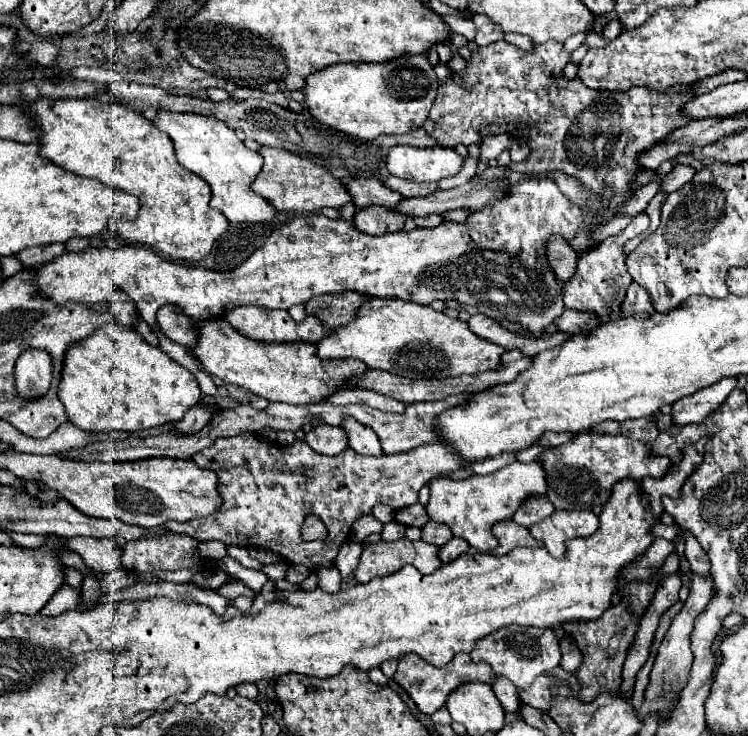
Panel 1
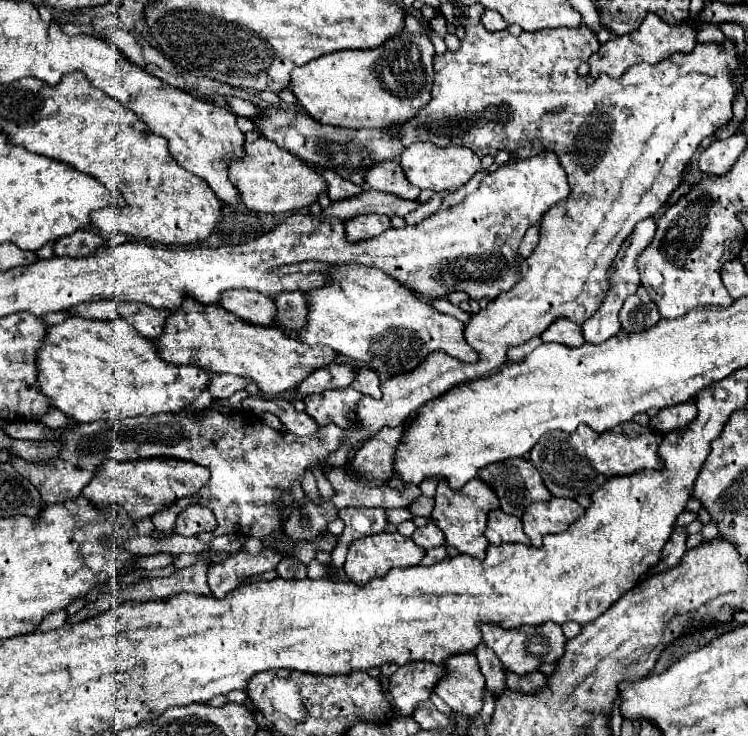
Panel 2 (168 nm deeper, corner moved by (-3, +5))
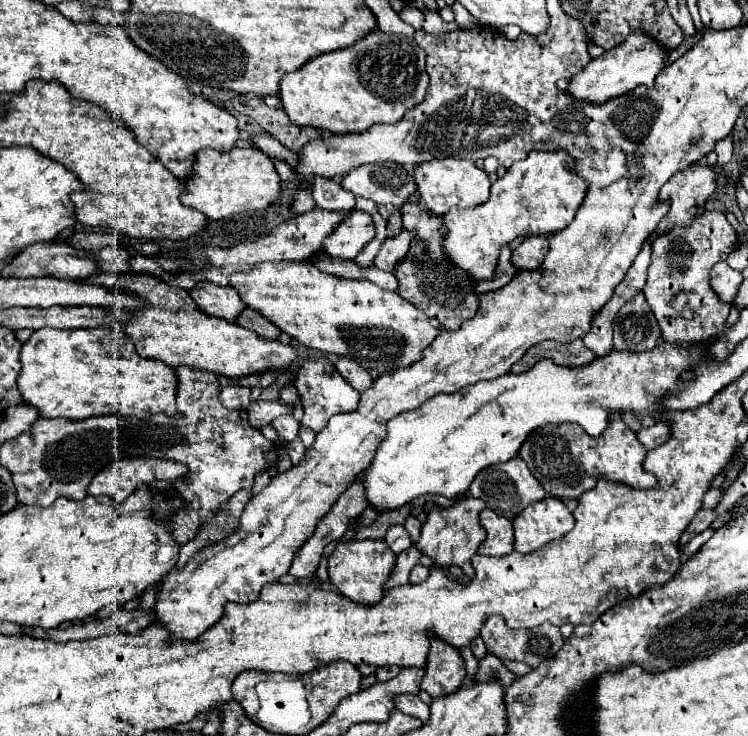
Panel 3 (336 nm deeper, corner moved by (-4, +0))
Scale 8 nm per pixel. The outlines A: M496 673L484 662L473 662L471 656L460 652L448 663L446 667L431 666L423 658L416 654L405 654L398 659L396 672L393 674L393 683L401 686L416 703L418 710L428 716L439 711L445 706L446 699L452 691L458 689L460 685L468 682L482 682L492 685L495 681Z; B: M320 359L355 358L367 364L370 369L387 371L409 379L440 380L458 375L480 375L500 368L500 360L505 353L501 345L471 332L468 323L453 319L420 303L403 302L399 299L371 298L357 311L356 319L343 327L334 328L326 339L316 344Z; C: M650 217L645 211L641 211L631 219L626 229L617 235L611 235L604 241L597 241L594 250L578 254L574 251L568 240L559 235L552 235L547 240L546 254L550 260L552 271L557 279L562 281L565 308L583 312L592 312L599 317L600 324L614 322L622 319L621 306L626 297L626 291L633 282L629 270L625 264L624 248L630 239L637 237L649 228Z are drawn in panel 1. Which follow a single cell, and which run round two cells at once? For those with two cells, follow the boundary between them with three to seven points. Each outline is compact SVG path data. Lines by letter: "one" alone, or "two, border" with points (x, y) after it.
A: one
B: one
C: two, border (580, 254), (574, 274), (564, 283)

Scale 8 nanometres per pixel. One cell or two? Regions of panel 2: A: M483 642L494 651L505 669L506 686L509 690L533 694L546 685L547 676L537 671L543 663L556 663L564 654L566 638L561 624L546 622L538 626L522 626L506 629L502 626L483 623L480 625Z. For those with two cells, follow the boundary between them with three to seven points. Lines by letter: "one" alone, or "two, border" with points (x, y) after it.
A: two, border (505, 669), (507, 668), (518, 674), (536, 671)

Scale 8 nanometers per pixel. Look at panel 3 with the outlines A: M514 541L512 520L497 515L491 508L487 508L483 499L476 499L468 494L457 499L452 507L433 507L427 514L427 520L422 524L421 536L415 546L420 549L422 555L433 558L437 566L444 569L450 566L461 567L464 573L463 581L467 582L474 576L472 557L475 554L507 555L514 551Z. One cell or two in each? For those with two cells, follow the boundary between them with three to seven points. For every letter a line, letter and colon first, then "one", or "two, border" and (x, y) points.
A: two, border (486, 508), (479, 514), (480, 524), (486, 531), (486, 537), (478, 547), (478, 553)

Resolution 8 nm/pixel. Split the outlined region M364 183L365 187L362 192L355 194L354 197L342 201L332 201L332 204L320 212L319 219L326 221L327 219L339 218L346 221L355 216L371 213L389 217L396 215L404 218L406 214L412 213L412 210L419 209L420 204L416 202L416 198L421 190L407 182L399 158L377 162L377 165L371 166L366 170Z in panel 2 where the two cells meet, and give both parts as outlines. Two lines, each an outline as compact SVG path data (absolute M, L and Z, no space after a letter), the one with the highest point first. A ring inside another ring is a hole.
M399 158L377 162L377 165L371 166L366 170L364 183L373 190L394 194L411 201L416 201L421 191L407 182Z
M365 185L362 192L355 194L354 197L342 201L332 201L332 204L320 212L319 219L326 221L339 218L346 221L355 216L371 213L389 217L396 215L404 218L406 214L412 213L412 210L419 209L419 205L416 201L405 200L394 194L373 190Z

